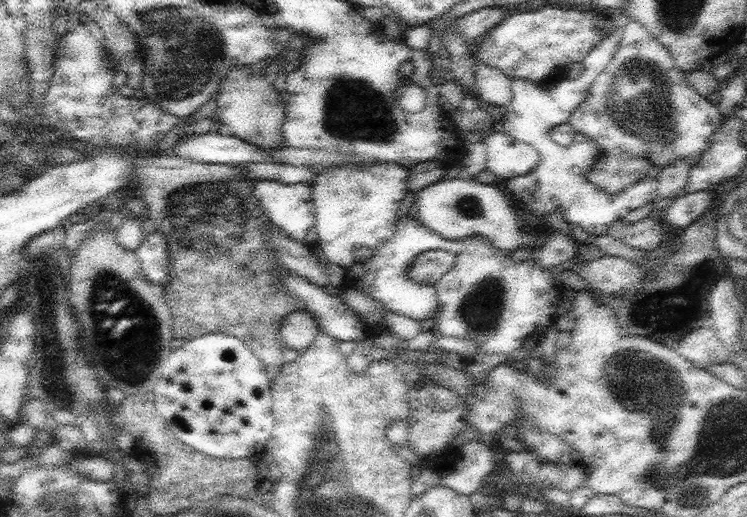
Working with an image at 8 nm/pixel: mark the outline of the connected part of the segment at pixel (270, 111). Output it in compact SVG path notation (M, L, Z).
M232 65L231 69L222 77L217 96L217 109L215 116L224 124L226 131L252 144L264 151L282 150L282 138L284 137L283 124L286 120L286 103L284 95L280 93L274 83L270 84L264 79L264 75L254 72L250 65Z

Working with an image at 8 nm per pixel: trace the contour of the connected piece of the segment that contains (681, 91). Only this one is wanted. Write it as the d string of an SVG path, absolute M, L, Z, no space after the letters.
M637 20L629 21L622 32L616 54L610 64L596 77L590 94L578 105L569 118L576 133L582 133L596 141L603 160L590 172L590 183L608 194L624 193L646 177L658 179L662 169L670 167L678 158L688 157L694 166L698 158L710 149L710 140L723 123L719 109L720 89L715 98L700 94L676 66L672 53Z

